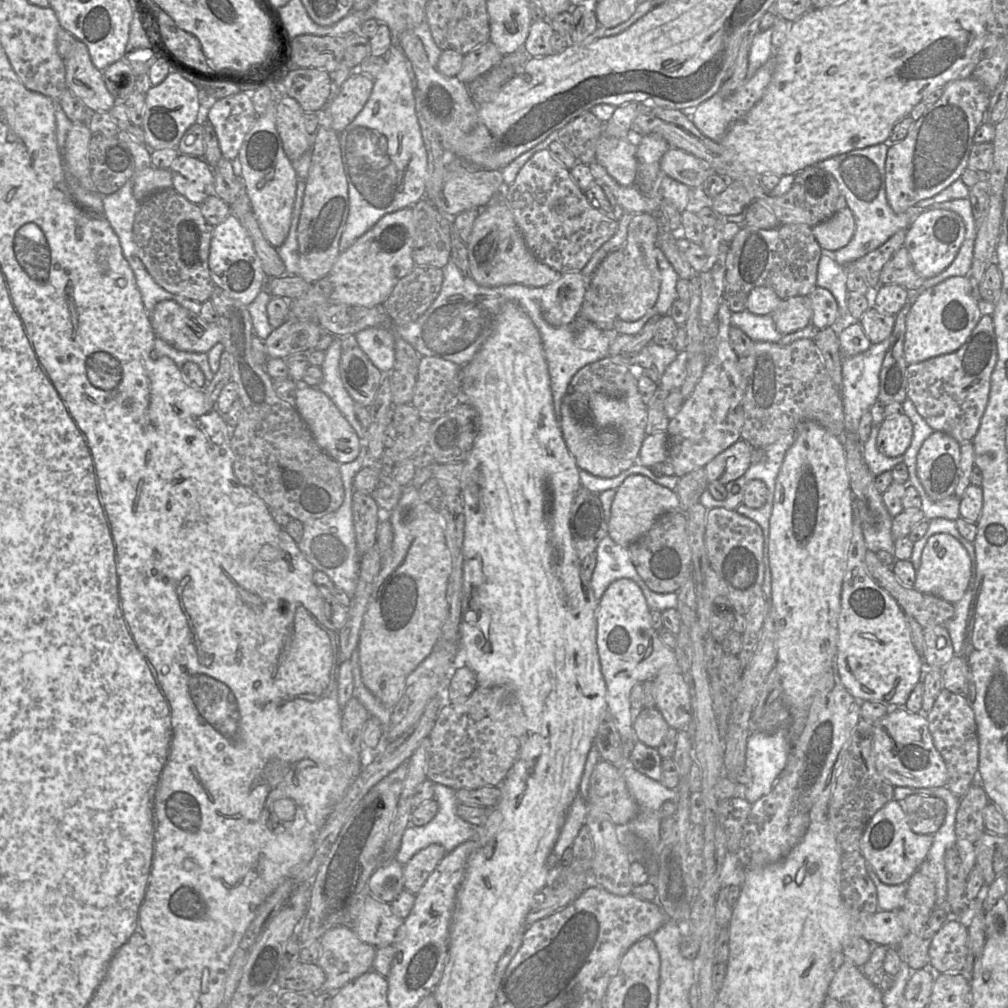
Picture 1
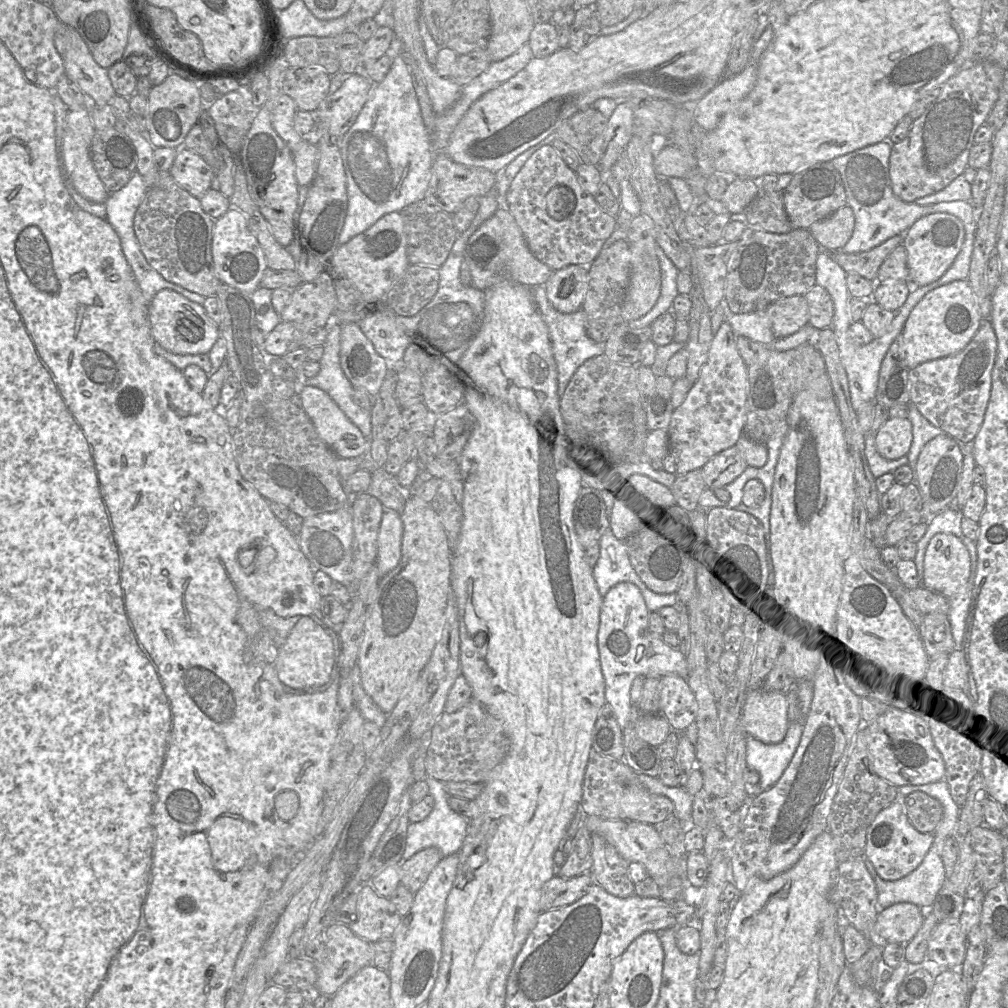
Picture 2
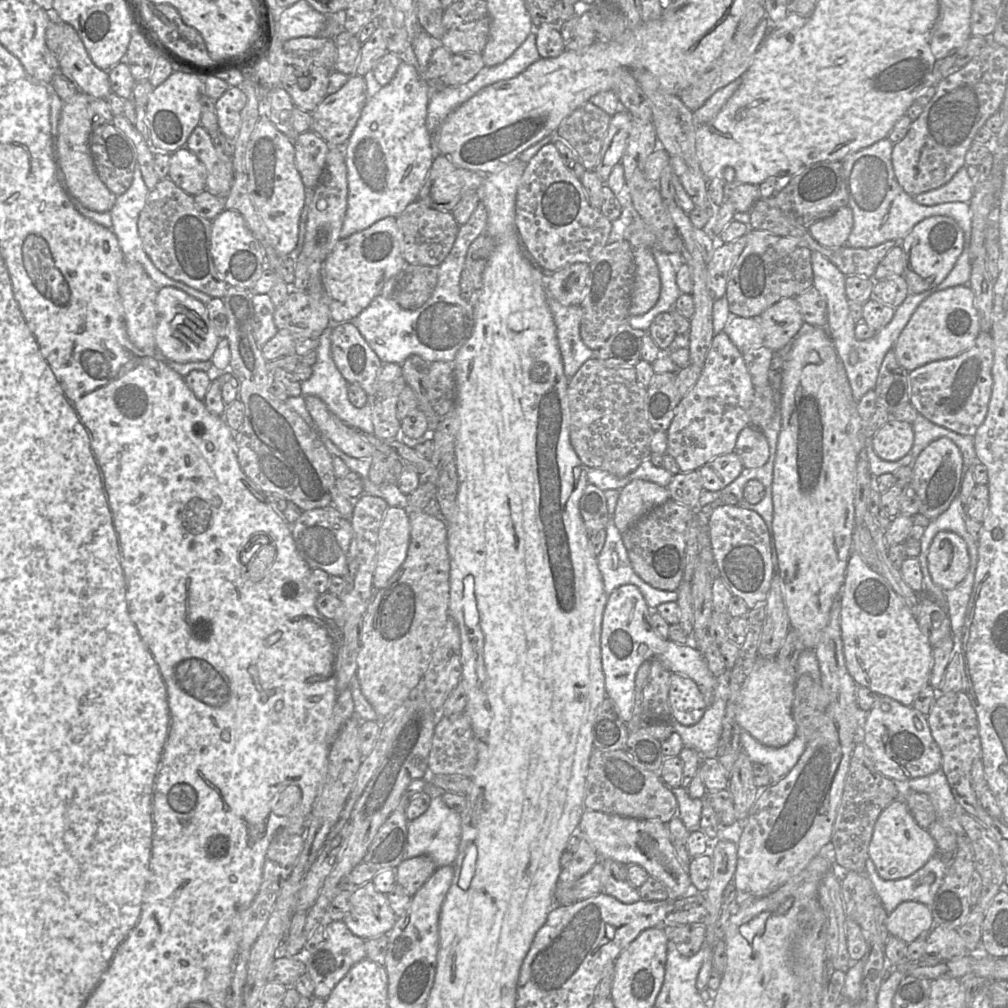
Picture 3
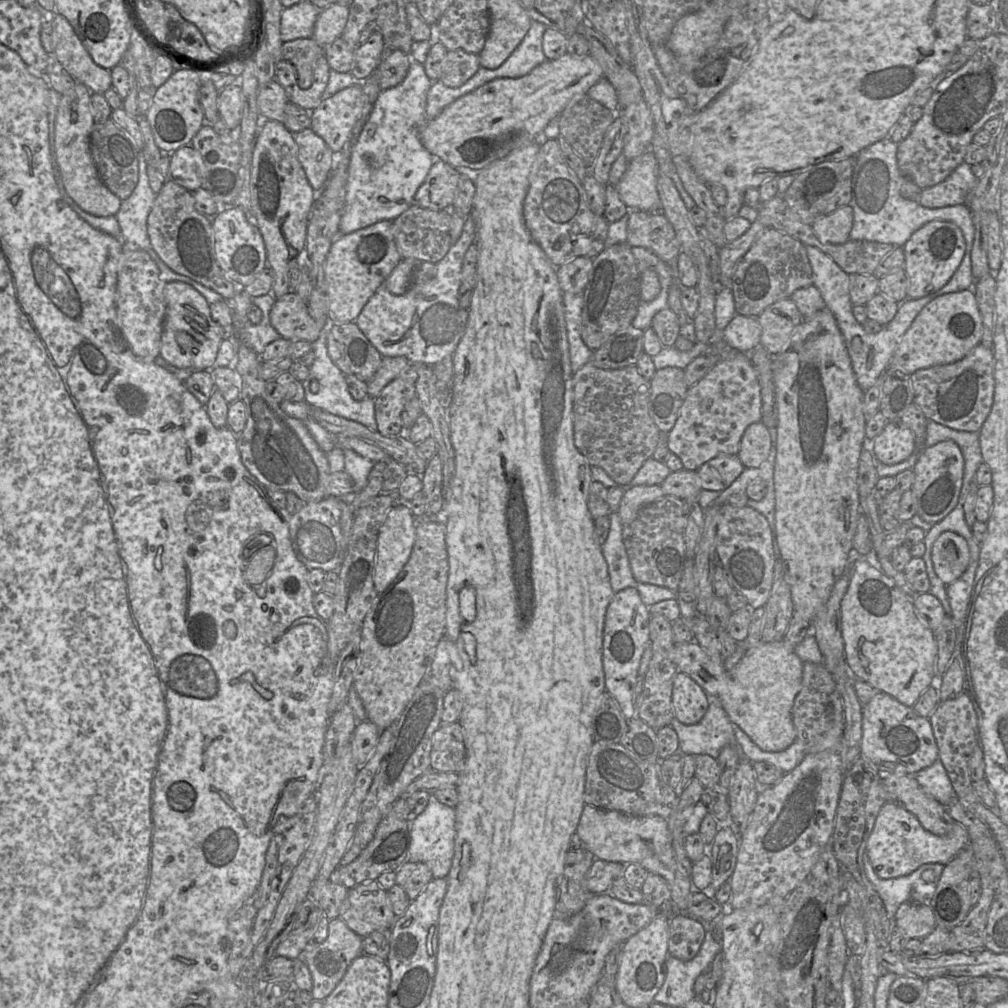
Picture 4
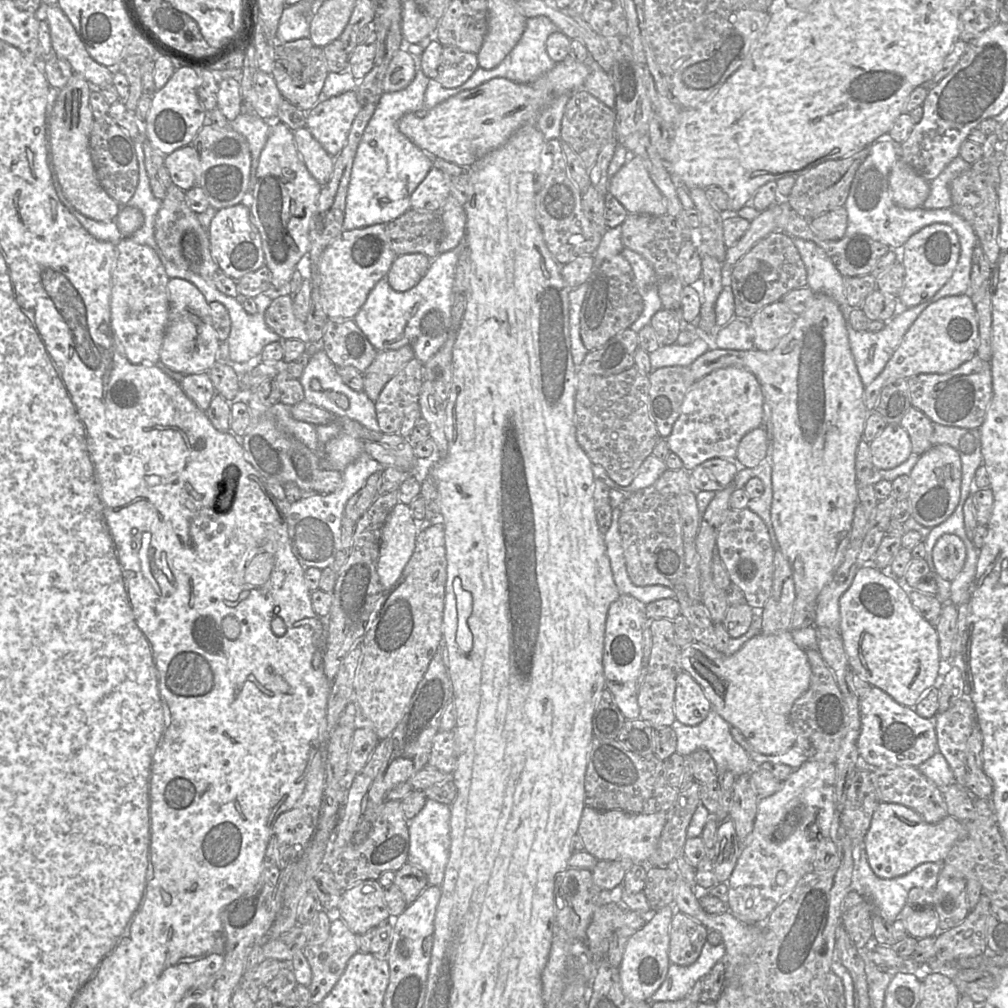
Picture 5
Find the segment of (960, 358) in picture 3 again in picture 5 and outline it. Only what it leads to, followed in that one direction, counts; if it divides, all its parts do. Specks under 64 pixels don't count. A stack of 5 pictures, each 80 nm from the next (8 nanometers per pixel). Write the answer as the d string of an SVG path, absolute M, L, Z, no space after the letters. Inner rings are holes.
M975 354L958 368L945 374L918 374L908 379L912 407L922 411L933 423L966 429L980 429L993 398L993 375L991 361L982 360Z

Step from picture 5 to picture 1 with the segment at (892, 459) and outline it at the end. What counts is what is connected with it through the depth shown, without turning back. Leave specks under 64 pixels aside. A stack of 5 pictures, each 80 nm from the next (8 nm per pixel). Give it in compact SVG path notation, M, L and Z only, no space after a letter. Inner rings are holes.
M906 414L885 418L879 426L877 449L887 457L903 456L913 438L913 425Z

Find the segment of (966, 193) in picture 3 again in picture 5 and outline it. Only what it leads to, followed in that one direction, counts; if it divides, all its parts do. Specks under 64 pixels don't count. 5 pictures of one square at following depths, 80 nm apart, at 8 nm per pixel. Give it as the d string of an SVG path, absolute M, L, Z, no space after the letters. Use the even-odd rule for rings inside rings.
M957 156L931 182L929 196L923 204L925 209L948 209L952 206L950 184L961 173L969 170L971 164Z

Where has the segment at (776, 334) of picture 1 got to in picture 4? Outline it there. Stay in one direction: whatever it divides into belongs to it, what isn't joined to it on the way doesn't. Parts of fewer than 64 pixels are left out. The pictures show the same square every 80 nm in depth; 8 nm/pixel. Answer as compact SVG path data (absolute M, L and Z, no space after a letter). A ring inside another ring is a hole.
M738 313L722 332L718 332L723 342L743 353L750 353L760 346L761 326L757 317L743 316Z

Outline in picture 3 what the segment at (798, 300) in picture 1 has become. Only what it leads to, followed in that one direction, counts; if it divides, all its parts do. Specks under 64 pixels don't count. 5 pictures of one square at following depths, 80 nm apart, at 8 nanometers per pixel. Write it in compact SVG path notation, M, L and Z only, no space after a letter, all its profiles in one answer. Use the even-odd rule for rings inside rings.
M787 297L765 309L759 316L763 345L779 351L804 329L805 322L795 297Z

